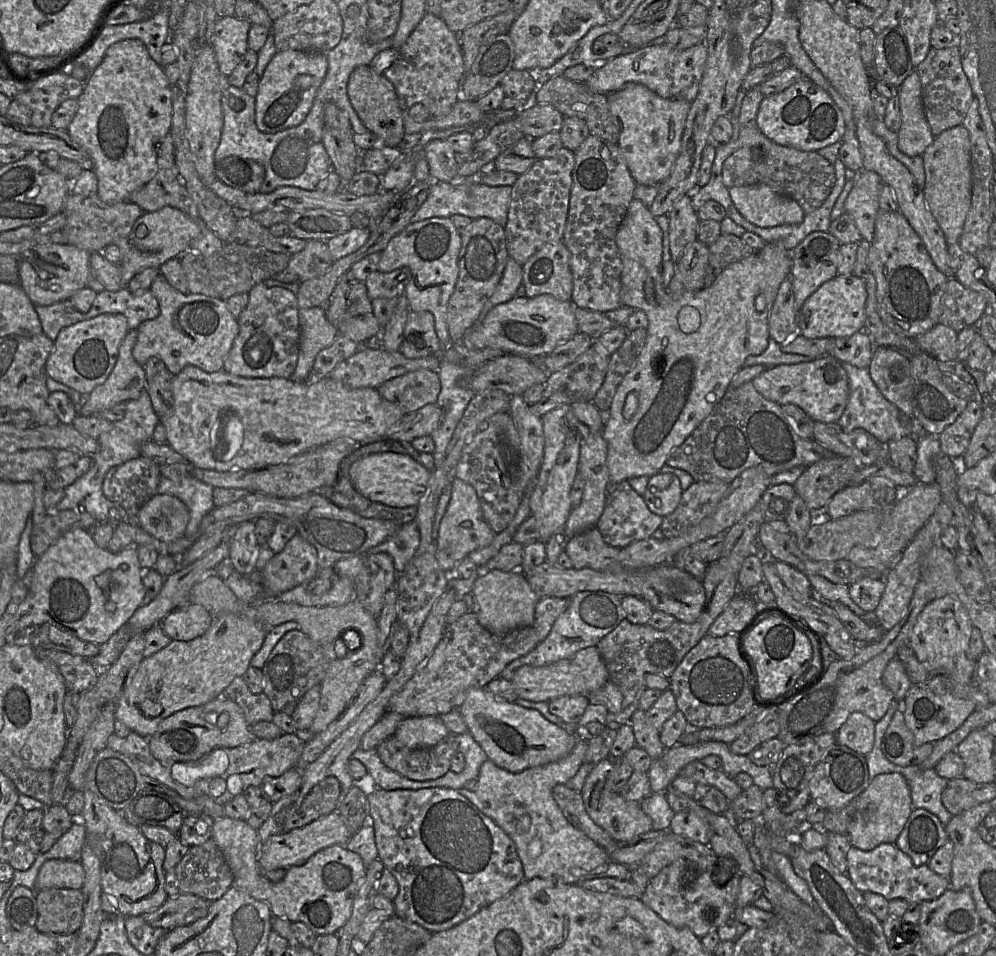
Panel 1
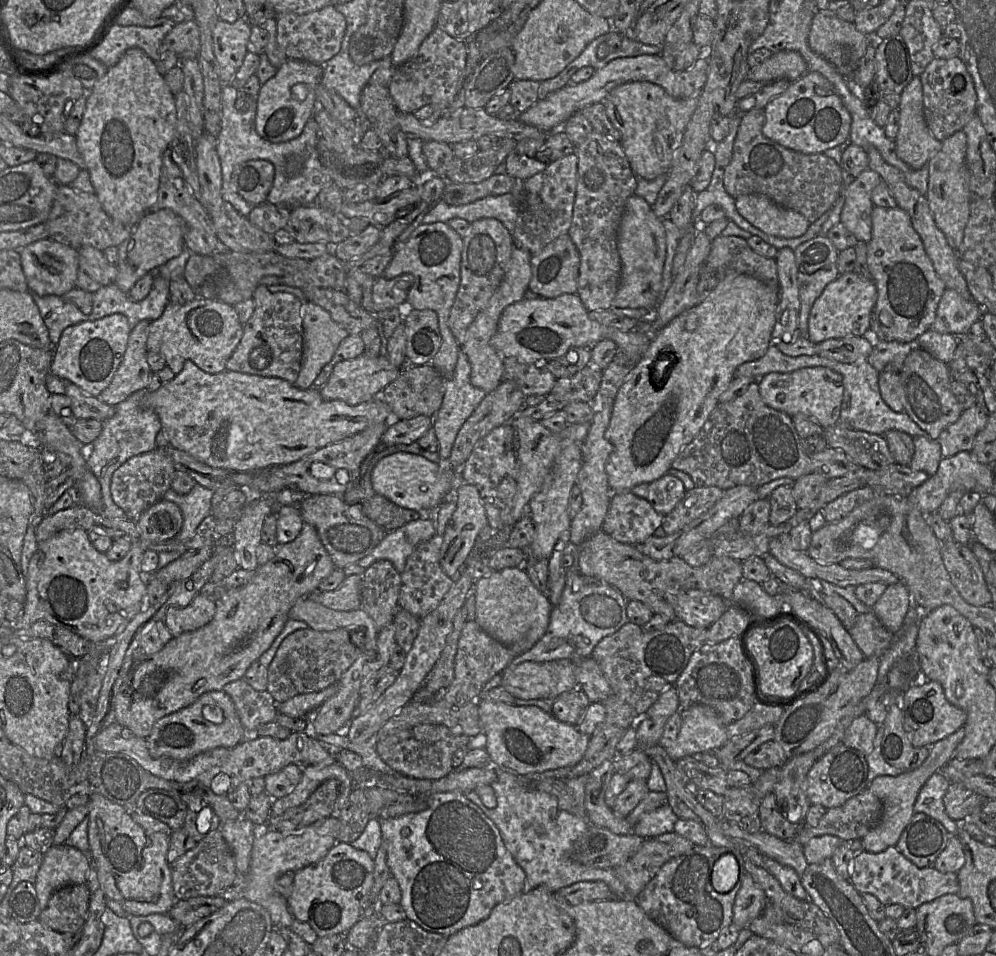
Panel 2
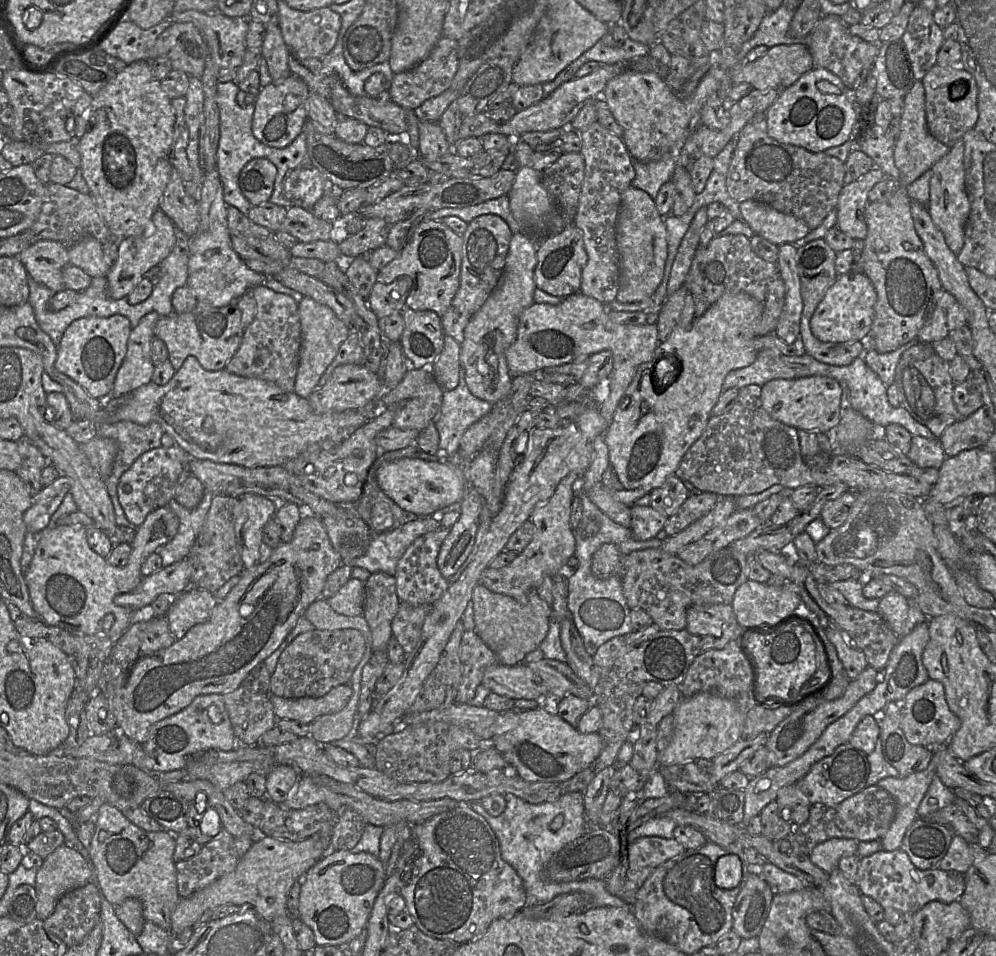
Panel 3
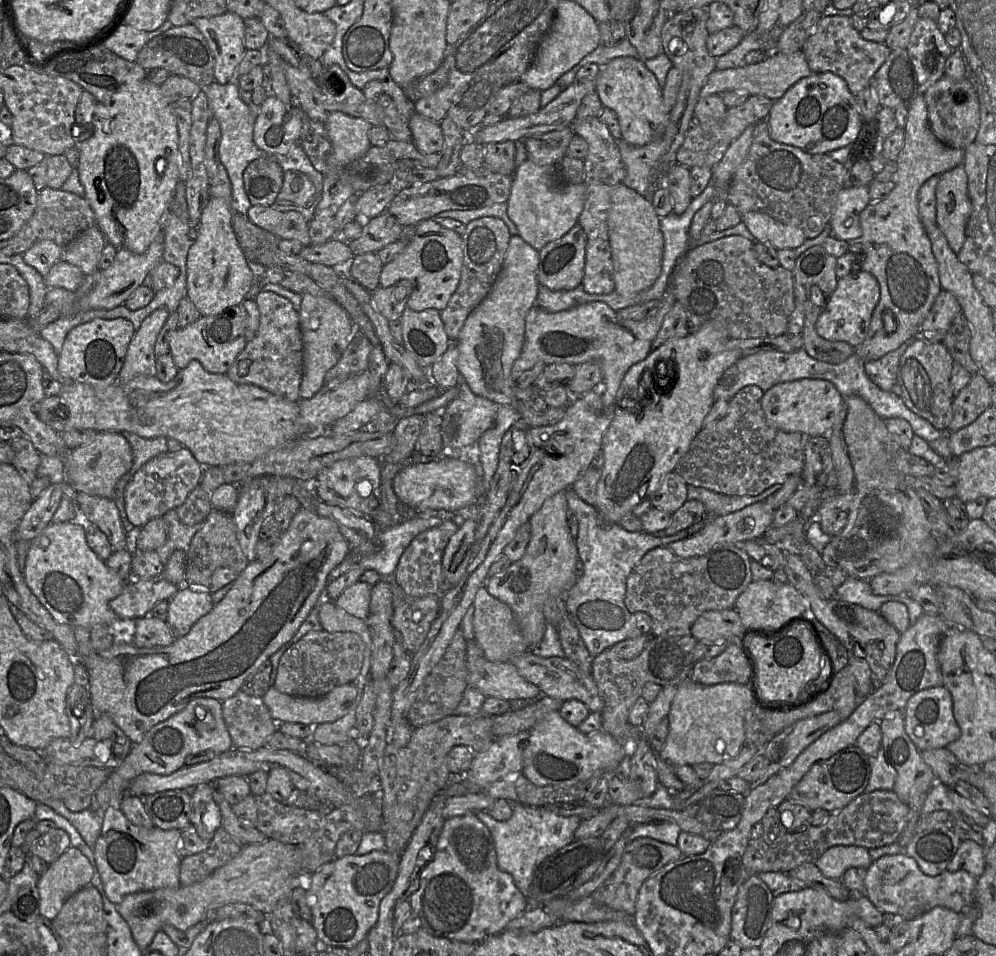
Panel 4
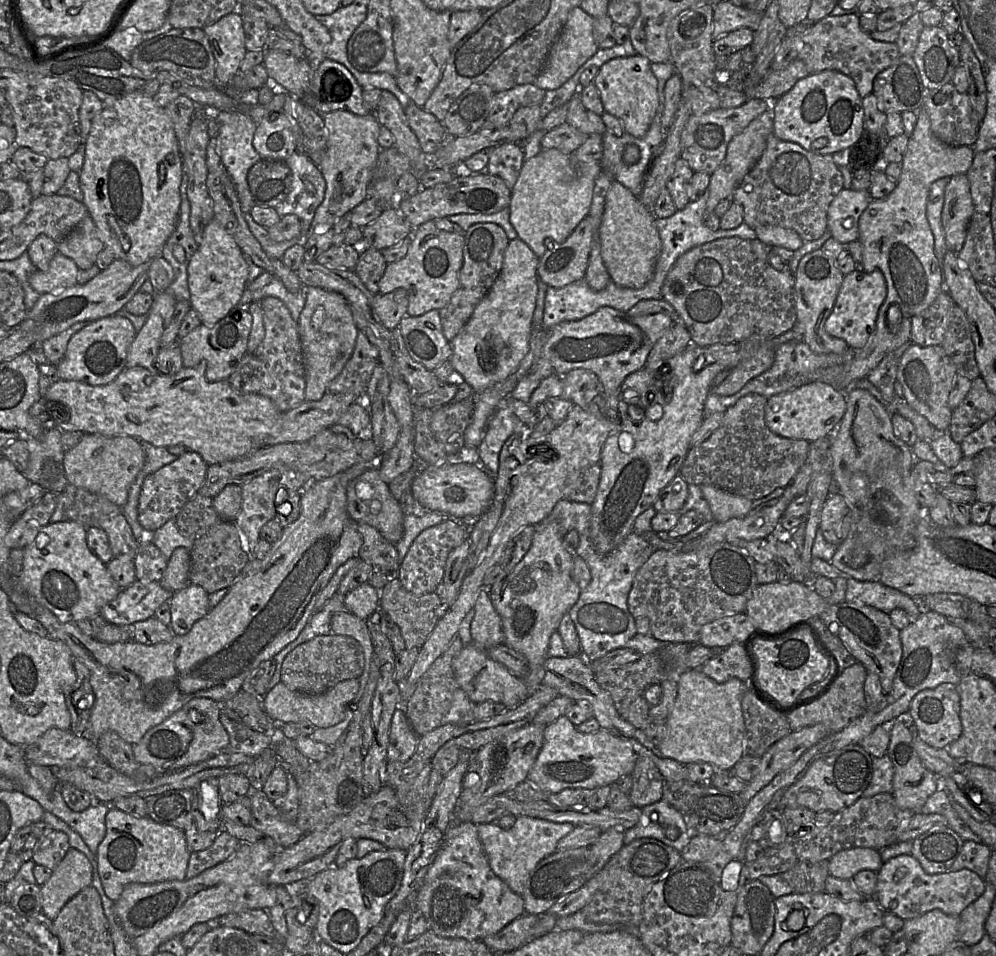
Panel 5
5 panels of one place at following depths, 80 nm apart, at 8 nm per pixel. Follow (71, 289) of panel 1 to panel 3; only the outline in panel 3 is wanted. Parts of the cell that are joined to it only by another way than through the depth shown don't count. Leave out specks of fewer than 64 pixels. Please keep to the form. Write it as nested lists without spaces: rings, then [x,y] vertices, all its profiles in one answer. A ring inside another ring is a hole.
[[[41,240],[23,250],[18,258],[23,263],[27,274],[34,281],[53,292],[60,292],[66,287],[62,278],[63,268],[70,264],[68,250],[59,242]]]

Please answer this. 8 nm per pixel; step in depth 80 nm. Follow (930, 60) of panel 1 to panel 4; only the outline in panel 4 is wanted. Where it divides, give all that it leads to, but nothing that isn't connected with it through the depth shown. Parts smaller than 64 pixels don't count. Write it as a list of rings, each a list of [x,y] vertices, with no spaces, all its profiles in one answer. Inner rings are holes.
[[[944,75],[924,89],[929,127],[939,142],[951,148],[965,149],[975,142],[980,126],[980,107],[975,87],[968,77],[960,80]]]

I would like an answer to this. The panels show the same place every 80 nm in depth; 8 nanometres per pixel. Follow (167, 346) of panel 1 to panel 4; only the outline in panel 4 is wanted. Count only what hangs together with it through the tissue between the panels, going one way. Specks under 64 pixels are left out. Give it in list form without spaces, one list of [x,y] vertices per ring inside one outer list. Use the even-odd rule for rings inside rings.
[[[241,305],[232,306],[220,314],[200,316],[184,328],[169,332],[170,354],[175,366],[184,369],[192,360],[198,360],[203,368],[214,374],[227,374],[237,356],[245,348],[247,313]]]

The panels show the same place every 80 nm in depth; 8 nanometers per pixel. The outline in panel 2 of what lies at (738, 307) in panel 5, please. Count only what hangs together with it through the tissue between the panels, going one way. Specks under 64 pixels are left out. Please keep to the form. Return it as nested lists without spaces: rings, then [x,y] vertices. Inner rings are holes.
[[[718,236],[711,242],[710,253],[699,273],[697,285],[699,302],[704,301],[728,276],[737,276],[740,274],[756,278],[768,285],[771,289],[779,289],[780,287],[775,259],[766,258],[757,254],[750,248],[747,240],[741,237]]]

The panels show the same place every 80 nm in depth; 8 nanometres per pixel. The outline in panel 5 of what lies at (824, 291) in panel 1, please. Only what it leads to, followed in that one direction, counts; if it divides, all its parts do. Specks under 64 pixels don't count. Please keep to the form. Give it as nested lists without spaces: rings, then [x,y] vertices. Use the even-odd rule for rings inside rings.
[[[878,269],[870,273],[853,271],[845,275],[833,310],[825,320],[826,332],[832,337],[844,340],[852,349],[861,349],[867,344],[875,331],[878,310],[886,295],[885,277]]]

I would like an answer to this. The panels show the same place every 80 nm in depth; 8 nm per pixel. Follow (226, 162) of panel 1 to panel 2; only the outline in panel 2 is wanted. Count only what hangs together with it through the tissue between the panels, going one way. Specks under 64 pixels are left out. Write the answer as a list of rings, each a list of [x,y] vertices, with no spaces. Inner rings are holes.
[[[250,160],[237,165],[232,173],[238,193],[252,207],[267,202],[274,181],[274,166],[266,160]]]

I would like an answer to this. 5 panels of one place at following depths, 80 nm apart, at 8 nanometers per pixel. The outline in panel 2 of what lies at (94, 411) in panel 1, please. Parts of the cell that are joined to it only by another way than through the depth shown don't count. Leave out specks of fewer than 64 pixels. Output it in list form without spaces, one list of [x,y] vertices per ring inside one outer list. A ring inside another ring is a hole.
[[[142,320],[131,330],[123,359],[109,386],[98,396],[102,402],[115,406],[148,387],[153,373],[147,361],[146,347],[151,322]]]

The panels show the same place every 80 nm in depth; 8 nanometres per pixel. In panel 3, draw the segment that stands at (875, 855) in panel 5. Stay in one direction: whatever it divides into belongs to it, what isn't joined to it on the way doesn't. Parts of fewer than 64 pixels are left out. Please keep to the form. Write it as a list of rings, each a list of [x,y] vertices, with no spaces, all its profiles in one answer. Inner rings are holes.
[[[829,839],[815,846],[809,858],[815,866],[830,874],[838,868],[842,857],[856,855],[858,843],[854,839]]]

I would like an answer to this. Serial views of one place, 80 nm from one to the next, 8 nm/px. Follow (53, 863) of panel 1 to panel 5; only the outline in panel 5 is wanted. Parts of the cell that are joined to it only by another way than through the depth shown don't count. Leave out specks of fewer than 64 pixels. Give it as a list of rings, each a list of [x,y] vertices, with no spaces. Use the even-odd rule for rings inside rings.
[[[70,847],[50,878],[40,887],[41,912],[54,920],[70,899],[91,884],[91,863],[83,853]]]

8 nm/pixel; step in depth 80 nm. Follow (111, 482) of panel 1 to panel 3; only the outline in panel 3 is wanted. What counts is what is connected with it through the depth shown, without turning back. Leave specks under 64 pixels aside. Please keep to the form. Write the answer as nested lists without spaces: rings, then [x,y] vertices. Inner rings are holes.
[[[178,445],[154,448],[140,455],[122,474],[117,486],[118,499],[133,527],[139,527],[150,512],[168,506],[175,498],[177,488],[191,475],[189,460],[190,456]]]

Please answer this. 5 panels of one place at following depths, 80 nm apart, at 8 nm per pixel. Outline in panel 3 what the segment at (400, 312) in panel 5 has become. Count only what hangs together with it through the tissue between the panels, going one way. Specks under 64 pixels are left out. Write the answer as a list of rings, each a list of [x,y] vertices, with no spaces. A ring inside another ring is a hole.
[[[401,276],[390,284],[376,282],[368,298],[368,305],[379,319],[403,312],[412,288],[412,279]]]

